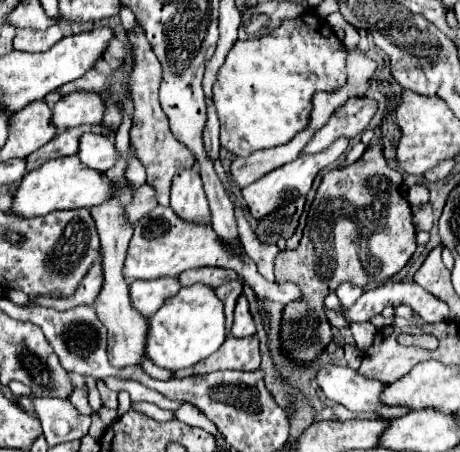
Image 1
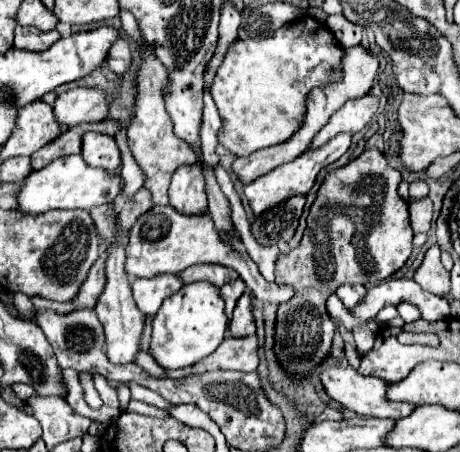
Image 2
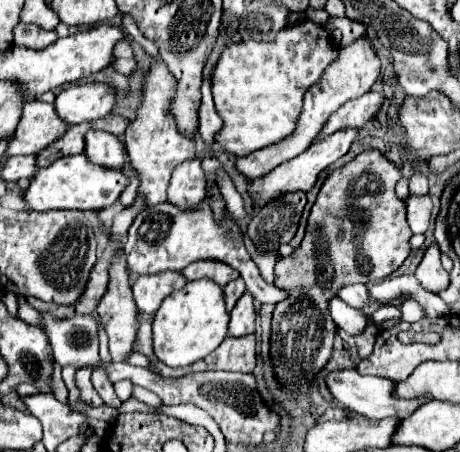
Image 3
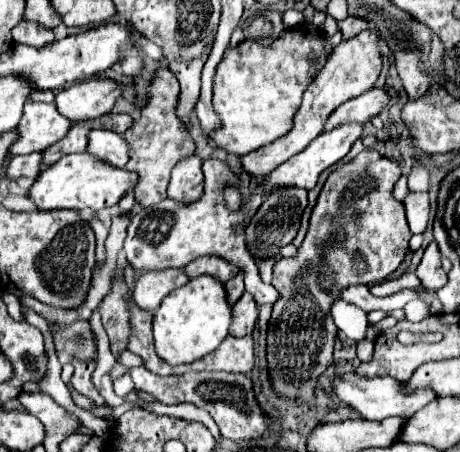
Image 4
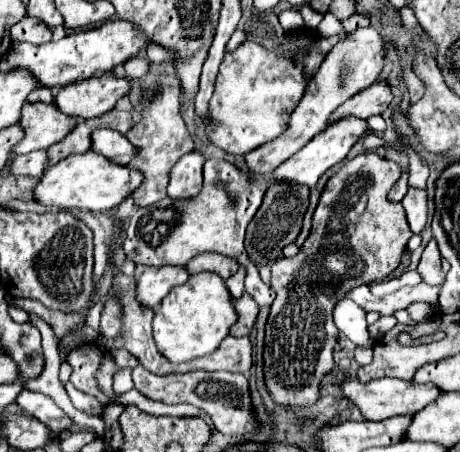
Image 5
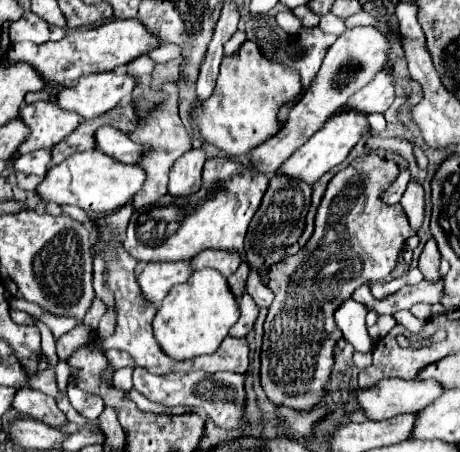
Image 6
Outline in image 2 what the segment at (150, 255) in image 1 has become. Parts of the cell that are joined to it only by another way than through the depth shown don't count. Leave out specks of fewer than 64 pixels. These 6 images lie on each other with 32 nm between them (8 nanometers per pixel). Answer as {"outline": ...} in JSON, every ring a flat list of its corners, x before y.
{"outline":[[170,204,154,206,152,210,144,212,130,228,130,240,128,240,128,252,126,252,126,272,130,276,148,278,164,272,178,274,184,268,200,262,214,262,214,264,224,264,228,268,234,268,240,274,240,278,246,282,254,298,258,298,260,302,282,304,294,294,292,288,288,286,268,284,258,272,258,266,248,256,238,232,232,230,228,236,220,236,208,212,200,216,184,216,180,212,174,212]]}

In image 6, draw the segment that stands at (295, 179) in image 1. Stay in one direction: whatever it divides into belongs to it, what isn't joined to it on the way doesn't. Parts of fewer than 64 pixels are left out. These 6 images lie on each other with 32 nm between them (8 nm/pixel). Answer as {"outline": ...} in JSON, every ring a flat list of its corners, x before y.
{"outline":[[336,112,334,116,330,116,324,124,324,128,320,128,316,134,310,136,310,140,300,146,280,168,280,174,288,174,288,176,298,176,308,184,314,184,322,174,326,174,328,170,332,170,334,166,338,166,340,162,346,160,346,156,350,154,350,150,358,144,358,140,370,132,370,124,368,124,368,116,360,116,360,112]]}

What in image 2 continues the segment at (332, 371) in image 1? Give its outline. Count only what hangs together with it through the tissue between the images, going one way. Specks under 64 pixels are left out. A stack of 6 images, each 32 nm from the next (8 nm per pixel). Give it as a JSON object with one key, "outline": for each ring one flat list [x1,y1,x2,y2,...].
{"outline":[[326,368,320,376,328,396,332,400,336,400,338,404,342,404,344,408,360,414,360,416,368,416,368,418,404,418,410,416,414,410,414,404,404,404,404,402,390,402,386,398,386,392,390,388,390,384,386,380,374,378,374,376,362,376,358,374,354,368]]}

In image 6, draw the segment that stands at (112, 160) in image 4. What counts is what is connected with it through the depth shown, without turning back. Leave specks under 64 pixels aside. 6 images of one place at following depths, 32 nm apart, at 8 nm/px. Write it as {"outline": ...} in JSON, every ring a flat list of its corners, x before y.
{"outline":[[112,126,98,128,96,144,98,144,98,150,102,150,104,154,108,154,124,164,134,164,136,160,140,160,140,156,144,156,142,144,136,144,128,134,118,132]]}

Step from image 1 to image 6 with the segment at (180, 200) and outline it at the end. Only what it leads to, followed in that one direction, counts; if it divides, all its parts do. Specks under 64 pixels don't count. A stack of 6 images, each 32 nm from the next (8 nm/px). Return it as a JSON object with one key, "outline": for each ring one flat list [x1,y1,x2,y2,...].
{"outline":[[192,148,184,152,184,156,180,156,170,170,168,192,172,196,186,196,196,192,200,188,204,162,206,162,206,152,202,148]]}

